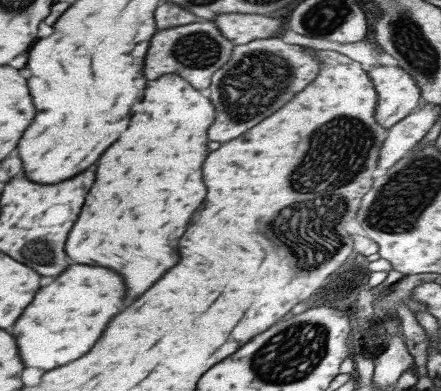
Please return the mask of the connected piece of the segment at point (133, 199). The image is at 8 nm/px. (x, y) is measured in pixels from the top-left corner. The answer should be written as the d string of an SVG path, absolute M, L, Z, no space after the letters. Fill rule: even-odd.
M165 74L153 80L145 88L143 106L145 108L137 108L131 114L125 134L101 154L97 162L95 184L87 192L79 218L75 220L75 226L67 234L65 242L65 254L75 264L97 264L117 272L123 278L127 300L141 296L163 272L167 272L177 262L177 240L185 232L191 212L199 208L201 198L205 196L205 186L201 182L201 162L207 154L205 132L213 120L213 106L209 100L177 74ZM115 152L119 152L119 158L123 160L109 160L115 156ZM109 178L115 178L115 184L123 188L109 188ZM97 190L101 190L103 196L97 196Z

